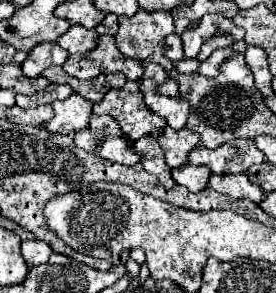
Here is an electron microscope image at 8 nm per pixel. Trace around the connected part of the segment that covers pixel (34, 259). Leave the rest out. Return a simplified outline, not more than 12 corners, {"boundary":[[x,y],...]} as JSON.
{"boundary":[[42,240],[22,242],[28,266],[48,262],[54,250]]}

